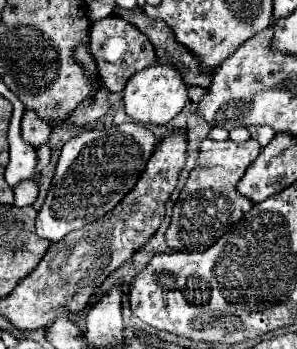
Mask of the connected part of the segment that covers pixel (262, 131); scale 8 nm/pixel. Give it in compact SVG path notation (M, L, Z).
M249 126L247 130L251 132L251 138L257 140L261 146L267 146L275 136L273 128L269 128L269 126Z

